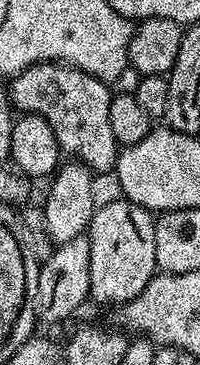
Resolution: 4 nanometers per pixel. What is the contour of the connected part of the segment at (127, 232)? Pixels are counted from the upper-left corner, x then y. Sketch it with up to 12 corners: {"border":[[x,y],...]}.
{"border":[[127,199],[88,225],[90,297],[125,305],[158,270],[153,214]]}

